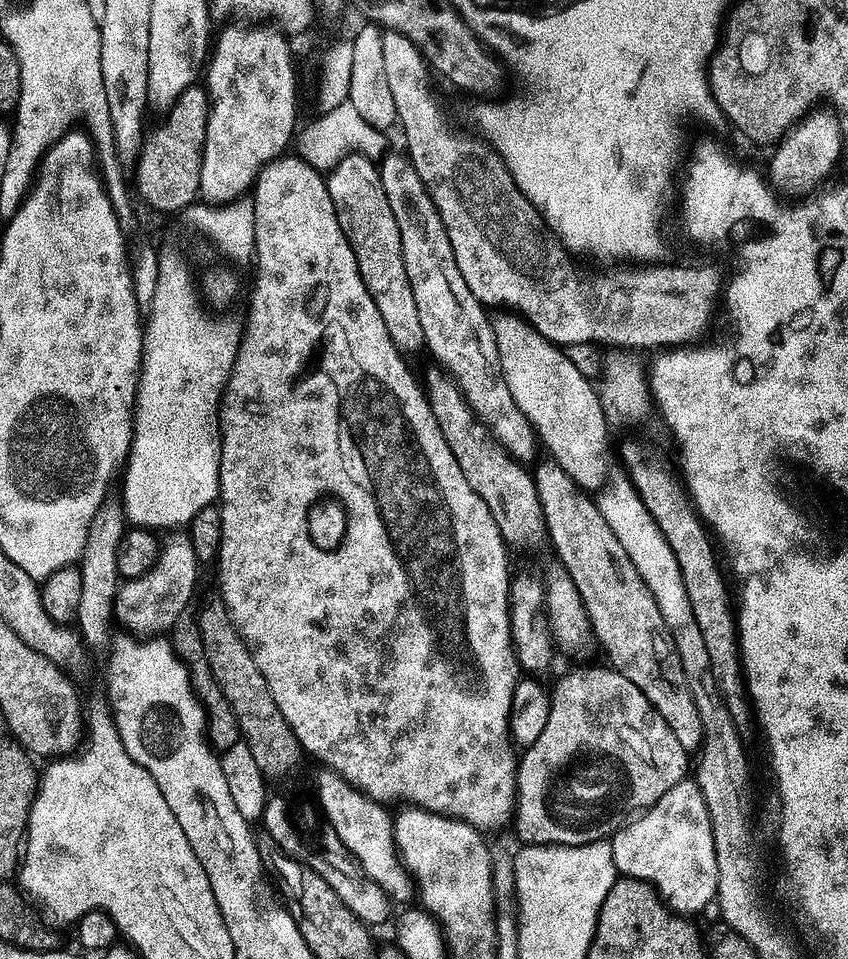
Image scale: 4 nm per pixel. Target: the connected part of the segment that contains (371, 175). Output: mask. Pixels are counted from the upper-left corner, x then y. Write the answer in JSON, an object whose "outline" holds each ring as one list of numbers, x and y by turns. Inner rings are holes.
{"outline":[[353,154,342,160,342,162,327,175,326,181,329,198,335,206,337,218,339,218,339,225,351,243,355,256,357,257,360,252,364,252,364,248,368,248,368,244,376,244,376,248,384,248,384,240,376,240,376,236,392,236,392,240,396,240,396,244,392,244,392,248,396,248,396,260,404,260,401,233,397,224,396,215,393,213,392,207,389,204,384,183,381,180,379,167,366,157],[356,236,368,236,368,240,360,240,360,244,364,244,364,248,360,248,360,244,355,244]]}

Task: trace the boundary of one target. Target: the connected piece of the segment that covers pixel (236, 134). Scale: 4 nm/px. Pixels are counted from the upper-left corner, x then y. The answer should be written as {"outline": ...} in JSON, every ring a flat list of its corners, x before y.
{"outline":[[234,26,238,28,225,27,226,29,220,36,217,37,211,58,209,59,206,68,206,91,210,100,210,114,207,122,207,137,205,139,205,148,203,154,203,168,201,170,200,195,199,199,203,205,207,207,224,207,227,204,232,204,234,201,241,199,247,195,256,185,262,169,269,163,280,158,287,150,286,144,295,135,298,124,298,106,296,104,296,74,294,72,294,55,290,49,289,39,277,29,266,30,264,26,258,26,256,30,248,30,246,26]]}

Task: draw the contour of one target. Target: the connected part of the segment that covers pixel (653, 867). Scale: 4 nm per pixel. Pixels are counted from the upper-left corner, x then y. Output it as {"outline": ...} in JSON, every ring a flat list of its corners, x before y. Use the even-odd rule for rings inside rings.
{"outline":[[661,802,645,811,635,822,614,836,612,849,615,864,627,879,641,880,657,890,669,911,682,917,694,915,711,908,719,892,718,858,713,836,713,826,708,808,703,802,696,804,668,804],[646,824,652,824,648,836]]}

